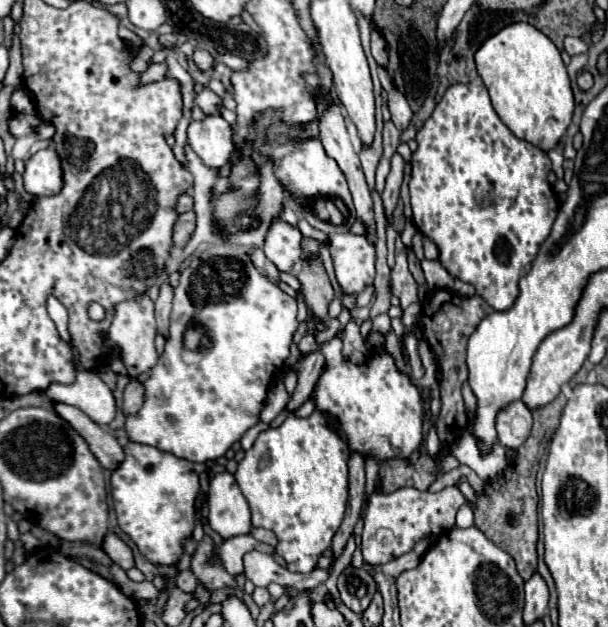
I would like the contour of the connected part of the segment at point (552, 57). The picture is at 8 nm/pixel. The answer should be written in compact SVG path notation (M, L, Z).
M525 22L507 24L475 52L477 72L491 94L499 118L509 130L541 150L551 150L573 118L573 92L557 46Z

